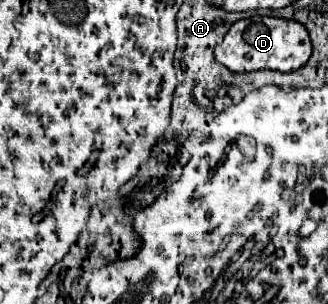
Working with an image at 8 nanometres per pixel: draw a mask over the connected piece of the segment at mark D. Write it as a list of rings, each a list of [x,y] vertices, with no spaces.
[[[252,16],[234,22],[228,34],[224,36],[222,44],[218,44],[214,50],[216,60],[232,72],[254,72],[262,68],[278,72],[294,72],[308,62],[310,52],[312,52],[310,36],[300,22],[272,16]]]

